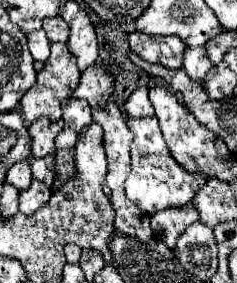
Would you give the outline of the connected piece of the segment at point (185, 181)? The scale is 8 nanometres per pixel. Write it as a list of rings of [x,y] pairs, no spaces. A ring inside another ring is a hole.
[[[142,117],[142,119],[128,119],[128,127],[134,133],[130,155],[132,155],[132,171],[124,183],[126,197],[144,213],[156,213],[170,207],[184,207],[190,199],[198,193],[198,189],[206,183],[206,179],[198,175],[190,175],[182,171],[170,153],[166,151],[166,143],[162,139],[158,119],[156,117]]]

